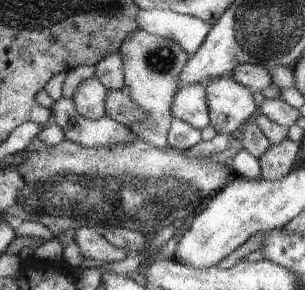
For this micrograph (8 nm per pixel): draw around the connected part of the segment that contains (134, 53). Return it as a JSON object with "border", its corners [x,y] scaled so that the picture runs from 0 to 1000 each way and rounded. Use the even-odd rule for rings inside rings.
{"border":[[[452,100],[423,121],[390,172],[410,228],[410,297],[423,334],[472,383],[472,417],[430,434],[426,452],[446,476],[492,493],[505,507],[538,514],[551,479],[551,441],[564,424],[567,348],[580,328],[584,279],[620,217],[620,183],[570,134],[518,128],[482,107]]]}

